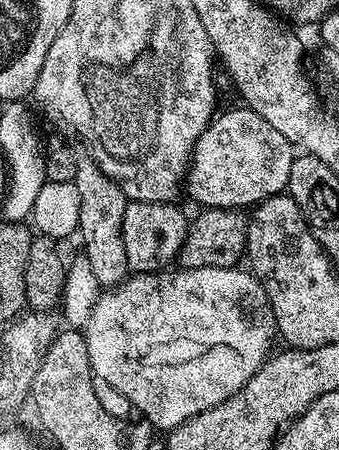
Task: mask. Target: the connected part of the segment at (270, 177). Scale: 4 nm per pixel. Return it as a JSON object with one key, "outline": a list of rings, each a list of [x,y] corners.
{"outline":[[[245,105],[215,114],[204,133],[194,142],[194,154],[184,180],[185,194],[190,194],[199,208],[229,207],[253,209],[268,197],[283,194],[289,188],[292,161],[296,149],[288,137],[276,133],[260,113]]]}

